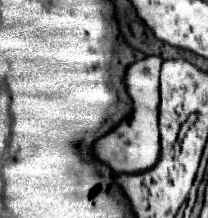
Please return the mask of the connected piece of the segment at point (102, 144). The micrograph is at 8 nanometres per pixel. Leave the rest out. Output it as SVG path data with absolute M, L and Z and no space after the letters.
M147 56L135 64L131 64L125 72L125 88L133 102L133 112L129 118L121 120L111 132L101 136L93 144L93 154L103 164L107 164L113 172L143 172L153 168L159 158L159 130L157 130L157 114L159 114L159 56Z

